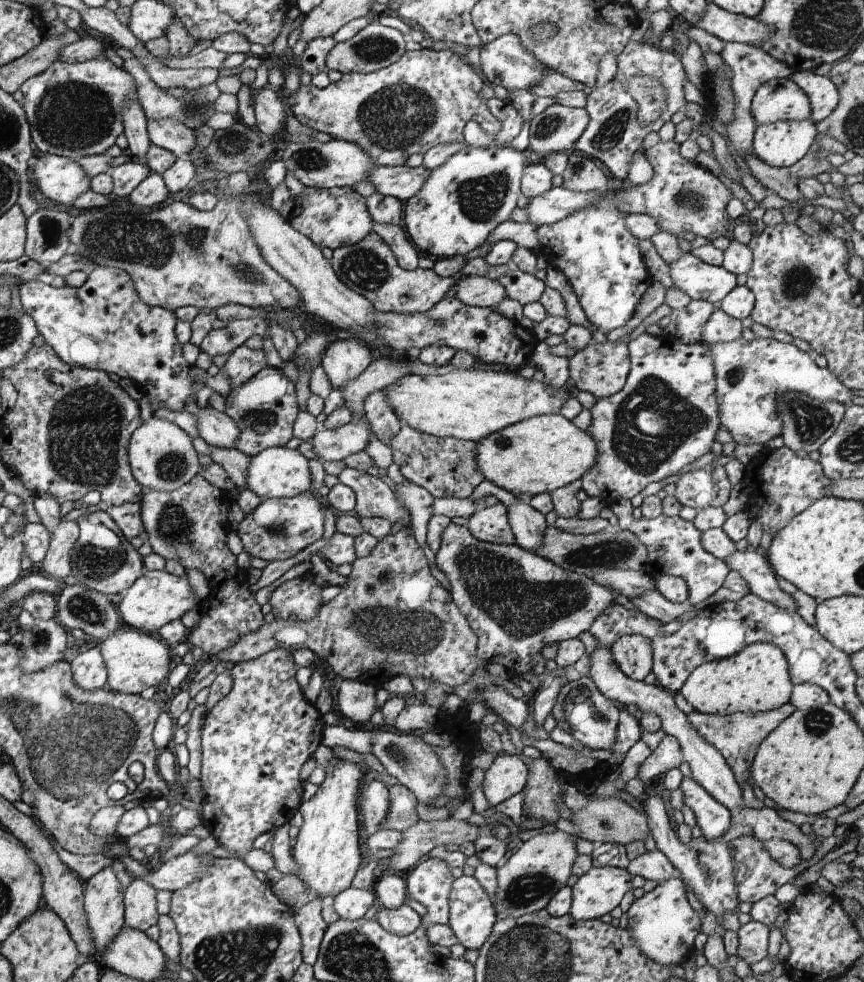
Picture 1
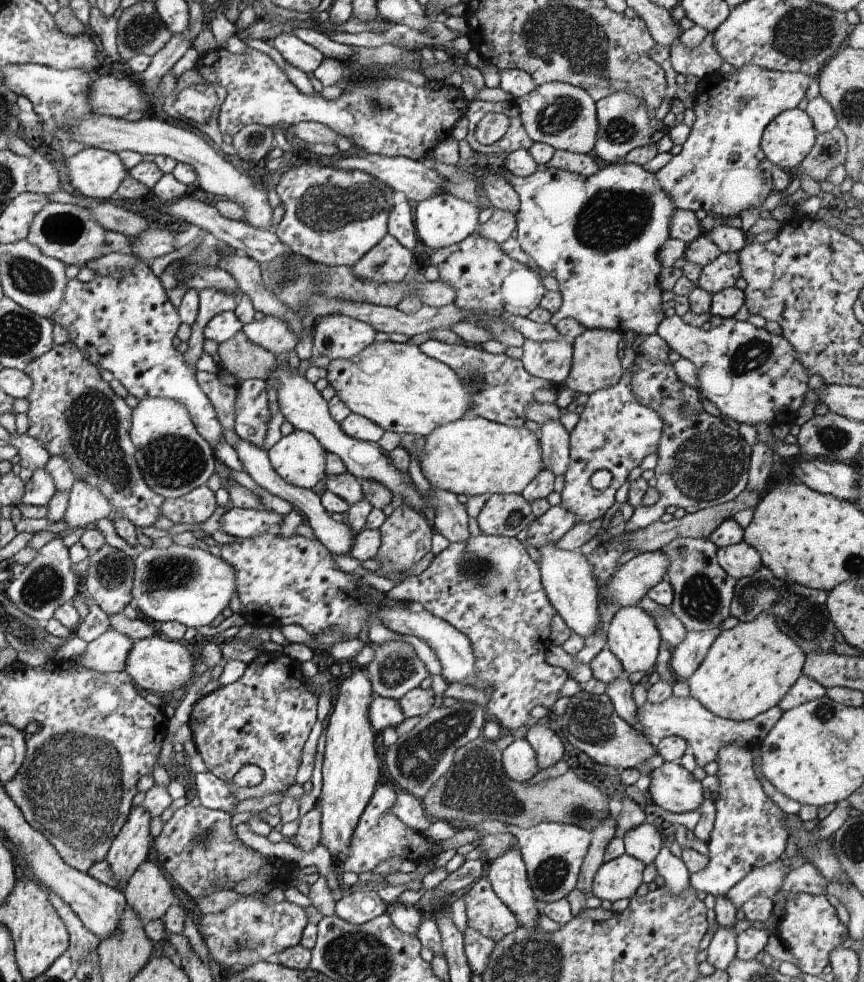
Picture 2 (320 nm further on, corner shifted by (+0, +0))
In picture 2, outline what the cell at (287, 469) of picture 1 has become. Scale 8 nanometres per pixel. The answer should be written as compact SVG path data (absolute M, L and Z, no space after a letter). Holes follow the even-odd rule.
M294 429L268 451L274 470L286 483L312 490L328 474L327 450L309 432Z

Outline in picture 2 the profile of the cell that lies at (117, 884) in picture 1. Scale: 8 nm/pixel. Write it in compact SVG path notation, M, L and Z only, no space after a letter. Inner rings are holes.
M143 803L134 806L125 822L121 834L114 840L106 860L115 876L116 888L124 890L127 880L146 862L152 836L150 836L150 818Z

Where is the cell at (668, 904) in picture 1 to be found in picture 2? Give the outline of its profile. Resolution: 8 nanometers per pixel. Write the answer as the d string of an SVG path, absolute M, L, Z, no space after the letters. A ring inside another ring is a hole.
M662 847L656 855L655 862L658 874L664 878L662 887L671 895L680 894L686 887L690 887L690 872L680 857L672 855L667 847Z

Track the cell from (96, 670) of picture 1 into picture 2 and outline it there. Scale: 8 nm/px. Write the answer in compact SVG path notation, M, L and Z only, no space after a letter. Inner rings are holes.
M114 629L106 631L88 643L78 663L99 673L124 671L133 644L134 641L121 632Z

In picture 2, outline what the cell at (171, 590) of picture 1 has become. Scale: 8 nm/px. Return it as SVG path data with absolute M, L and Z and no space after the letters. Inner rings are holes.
M176 544L168 548L150 547L135 562L133 595L137 610L141 616L154 622L178 621L196 628L210 625L238 590L238 574L234 566L202 547Z

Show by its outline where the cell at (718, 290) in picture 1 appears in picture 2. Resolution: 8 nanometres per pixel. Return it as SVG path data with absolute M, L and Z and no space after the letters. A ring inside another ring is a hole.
M721 253L718 258L703 267L696 285L710 294L717 293L734 283L741 277L739 253Z

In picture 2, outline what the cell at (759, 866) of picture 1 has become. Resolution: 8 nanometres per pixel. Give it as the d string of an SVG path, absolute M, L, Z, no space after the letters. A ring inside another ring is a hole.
M726 743L718 751L717 760L719 769L719 793L713 801L716 807L716 817L711 831L709 844L710 862L700 872L690 874L689 884L698 892L706 894L725 895L740 879L743 879L752 869L762 868L776 859L779 859L786 848L789 830L785 813L764 793L759 778L754 775L752 753L746 747L736 743Z

